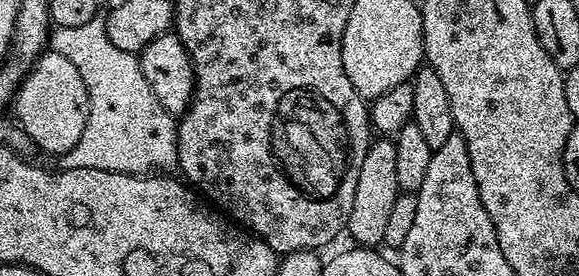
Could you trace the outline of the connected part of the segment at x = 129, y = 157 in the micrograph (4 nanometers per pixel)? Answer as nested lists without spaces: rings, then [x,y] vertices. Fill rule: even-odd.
[[[98,17],[87,21],[87,25],[67,25],[53,27],[48,46],[55,53],[67,57],[79,74],[89,98],[89,112],[86,117],[86,128],[83,129],[79,141],[64,152],[65,167],[71,169],[107,169],[128,175],[147,175],[161,173],[165,167],[173,167],[177,161],[177,123],[163,105],[159,105],[159,97],[151,93],[151,85],[147,85],[147,77],[143,77],[140,58],[132,51],[118,49],[111,45],[107,37],[104,18]]]

